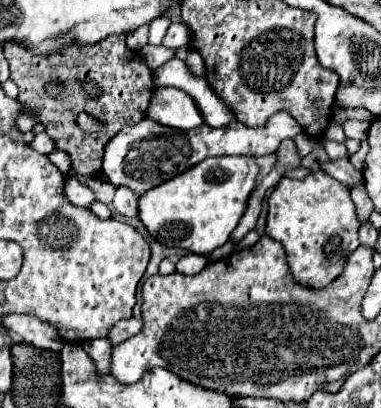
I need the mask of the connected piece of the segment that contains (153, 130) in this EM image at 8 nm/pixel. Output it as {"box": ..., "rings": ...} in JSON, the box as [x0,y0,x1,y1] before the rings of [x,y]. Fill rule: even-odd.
{"box":[103,112,303,196],"rings":[[[275,112],[265,126],[249,128],[237,120],[223,128],[193,128],[193,130],[177,130],[163,126],[149,116],[145,116],[137,124],[123,126],[105,146],[103,156],[103,174],[113,186],[127,186],[137,196],[147,192],[149,188],[189,170],[209,156],[267,156],[273,154],[281,140],[293,138],[303,128],[289,112]]]}

